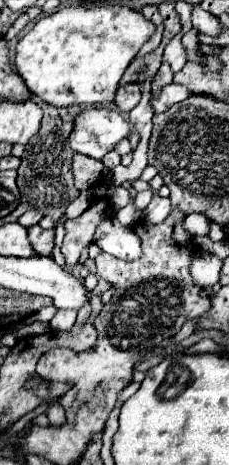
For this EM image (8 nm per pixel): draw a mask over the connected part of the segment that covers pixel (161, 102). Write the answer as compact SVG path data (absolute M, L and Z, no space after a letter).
M170 83L170 85L160 89L158 97L150 97L150 105L152 105L154 113L164 113L168 107L180 103L182 99L188 99L190 95L192 95L190 89L180 87L178 83Z

